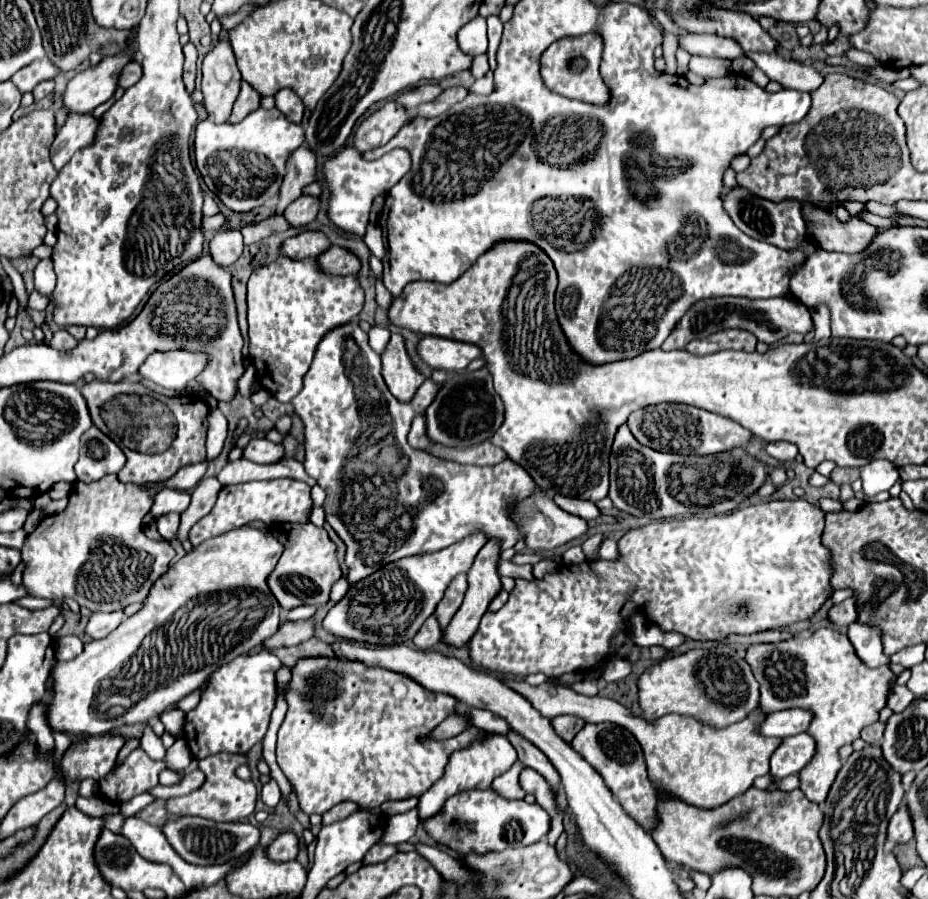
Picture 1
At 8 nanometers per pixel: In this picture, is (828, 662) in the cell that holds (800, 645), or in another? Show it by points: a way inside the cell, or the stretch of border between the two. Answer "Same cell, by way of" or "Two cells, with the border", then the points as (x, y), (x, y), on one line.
Same cell, by way of (814, 656)

